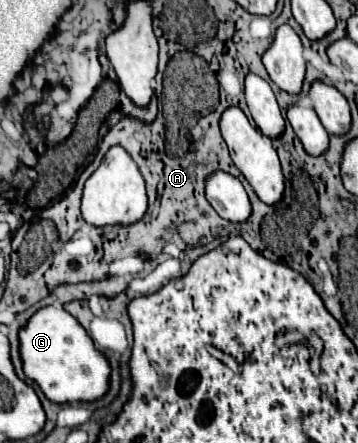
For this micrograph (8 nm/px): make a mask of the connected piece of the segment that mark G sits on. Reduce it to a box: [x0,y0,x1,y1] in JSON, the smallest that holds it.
[18,306,110,402]

